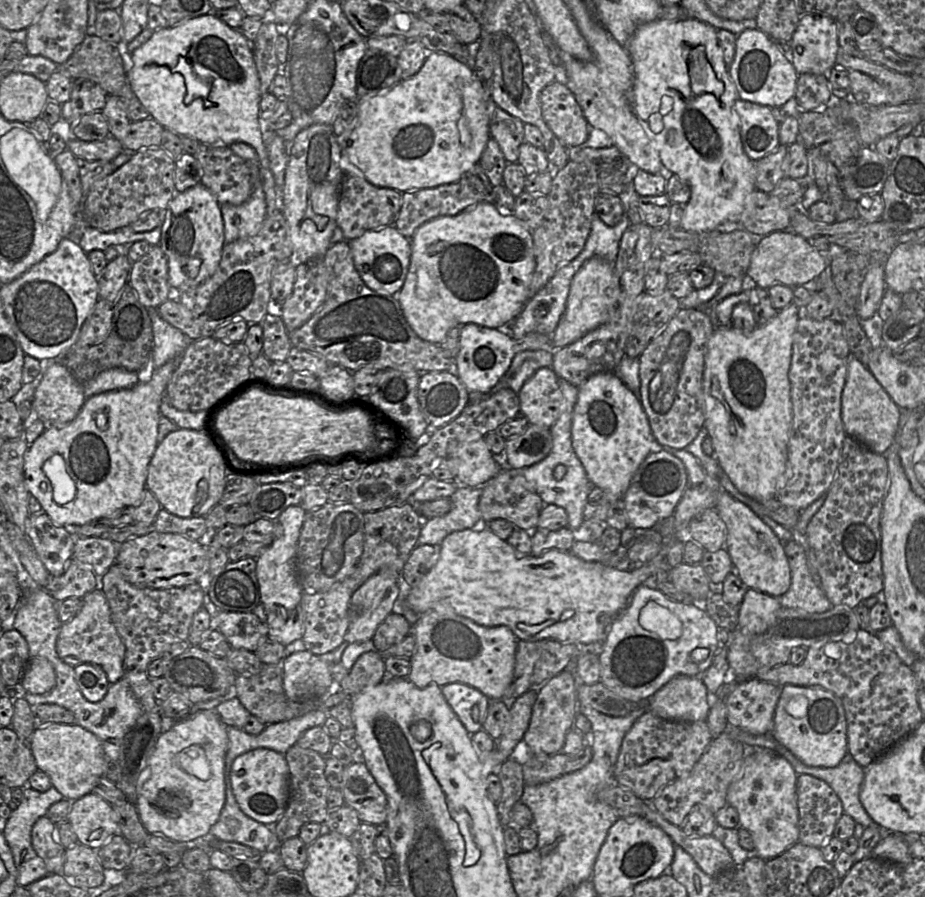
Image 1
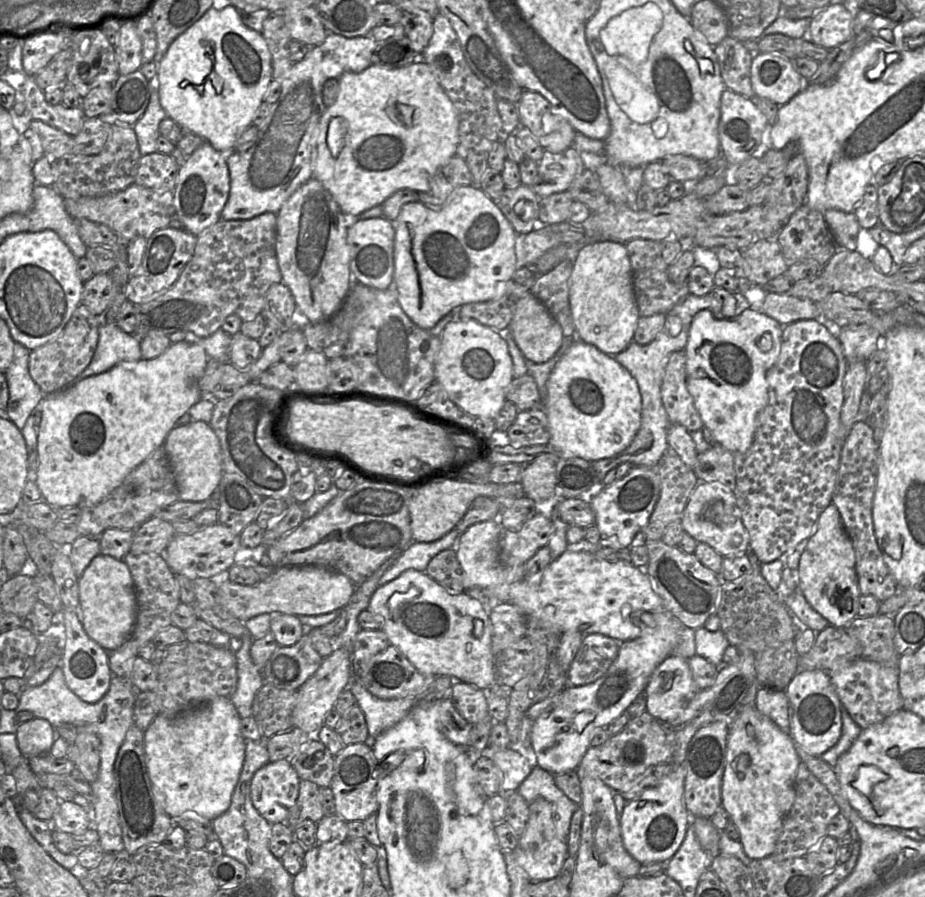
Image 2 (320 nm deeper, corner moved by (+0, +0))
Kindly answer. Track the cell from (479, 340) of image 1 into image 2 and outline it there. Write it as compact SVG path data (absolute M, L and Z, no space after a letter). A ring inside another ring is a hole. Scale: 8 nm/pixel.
M453 319L442 334L434 364L435 381L462 411L474 418L495 420L513 380L513 362L508 344L495 329L469 319Z

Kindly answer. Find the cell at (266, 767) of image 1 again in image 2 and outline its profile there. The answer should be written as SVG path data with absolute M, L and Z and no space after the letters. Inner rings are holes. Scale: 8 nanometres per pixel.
M268 762L251 780L250 796L255 809L270 824L287 822L299 795L300 780L291 762Z

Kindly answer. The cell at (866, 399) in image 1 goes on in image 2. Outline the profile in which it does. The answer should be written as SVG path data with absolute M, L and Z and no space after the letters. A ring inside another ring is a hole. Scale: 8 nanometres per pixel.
M773 292L767 293L762 313L783 326L799 320L822 319L817 304L810 299Z

